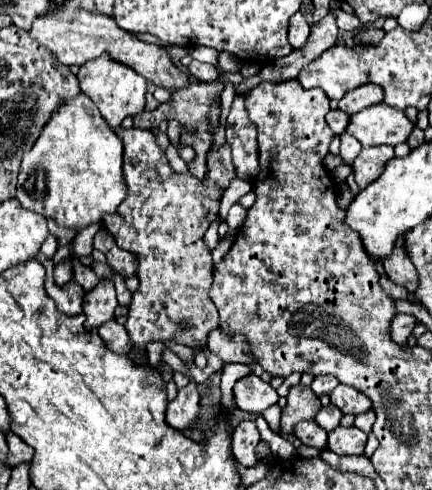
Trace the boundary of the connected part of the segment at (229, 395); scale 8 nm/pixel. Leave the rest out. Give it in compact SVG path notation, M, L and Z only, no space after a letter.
M225 364L223 366L223 378L221 378L221 392L223 392L223 400L225 404L231 404L233 402L233 384L243 378L243 376L249 376L253 374L249 366L245 364Z

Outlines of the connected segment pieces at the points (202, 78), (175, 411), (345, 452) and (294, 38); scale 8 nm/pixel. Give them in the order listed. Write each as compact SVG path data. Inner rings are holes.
M193 60L187 68L189 68L189 74L195 76L199 82L215 82L219 78L217 68L211 66L211 64L203 64L203 62Z
M193 386L179 390L177 398L167 406L165 422L175 430L185 430L199 414L199 392Z
M335 428L327 434L327 448L339 456L359 456L365 450L367 434L357 428Z
M297 12L295 16L289 18L289 42L293 48L303 46L303 42L307 40L309 34L309 24L305 20L305 16L301 12Z

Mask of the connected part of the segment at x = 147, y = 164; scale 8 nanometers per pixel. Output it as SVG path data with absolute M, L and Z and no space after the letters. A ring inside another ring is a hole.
M119 128L117 134L125 144L123 176L127 196L115 214L105 216L105 228L117 246L135 254L139 262L139 288L133 292L125 328L133 344L139 346L153 340L173 340L189 346L195 346L195 342L205 344L207 334L219 326L219 314L209 298L213 262L203 236L211 222L217 220L219 200L235 178L231 148L227 144L211 148L207 152L205 180L199 180L191 172L175 172L169 166L153 132ZM183 318L191 322L191 330L179 334Z

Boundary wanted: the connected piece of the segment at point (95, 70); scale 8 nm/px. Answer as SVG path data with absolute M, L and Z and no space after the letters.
M107 56L85 62L77 72L77 80L79 80L81 92L87 94L97 104L103 120L113 130L117 126L121 126L121 122L127 116L135 116L135 114L143 112L143 108L145 108L147 80L143 76L131 72L131 68L119 66L119 62L111 62L111 58L107 58Z

